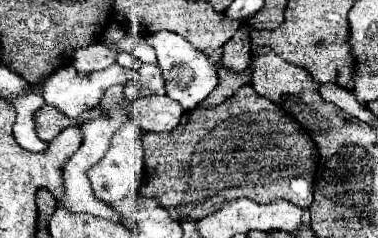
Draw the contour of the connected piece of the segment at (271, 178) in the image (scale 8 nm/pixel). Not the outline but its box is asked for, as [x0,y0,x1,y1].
[141,84,320,222]

